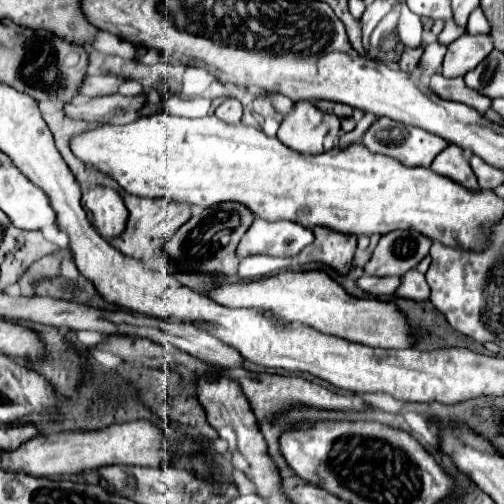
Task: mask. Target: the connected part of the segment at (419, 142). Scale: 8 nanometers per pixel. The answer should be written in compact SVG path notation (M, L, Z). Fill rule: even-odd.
M386 116L374 120L374 124L364 134L362 144L376 154L396 158L404 166L424 168L428 168L432 164L432 158L448 146L448 142L444 142L440 136L428 134L420 128L404 126L400 122L392 122Z

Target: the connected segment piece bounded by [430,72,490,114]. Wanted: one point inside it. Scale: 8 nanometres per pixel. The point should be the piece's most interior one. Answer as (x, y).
(454, 89)

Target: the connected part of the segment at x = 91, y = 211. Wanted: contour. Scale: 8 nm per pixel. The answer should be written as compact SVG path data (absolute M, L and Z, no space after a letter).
M90 184L82 190L82 204L102 238L118 236L124 230L128 210L114 188Z

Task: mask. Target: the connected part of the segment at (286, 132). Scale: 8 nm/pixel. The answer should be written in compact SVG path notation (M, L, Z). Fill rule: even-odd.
M298 102L284 118L278 138L288 148L302 154L320 154L336 146L340 132L340 118L320 112L312 102Z

